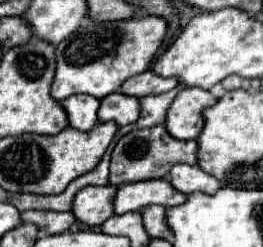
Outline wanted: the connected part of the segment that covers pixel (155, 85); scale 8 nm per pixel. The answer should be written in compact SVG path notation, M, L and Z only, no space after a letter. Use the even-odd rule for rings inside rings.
M149 69L141 75L127 79L127 83L123 83L123 87L119 87L119 93L141 99L145 95L157 95L157 93L171 91L175 85L177 85L177 79L163 79Z

